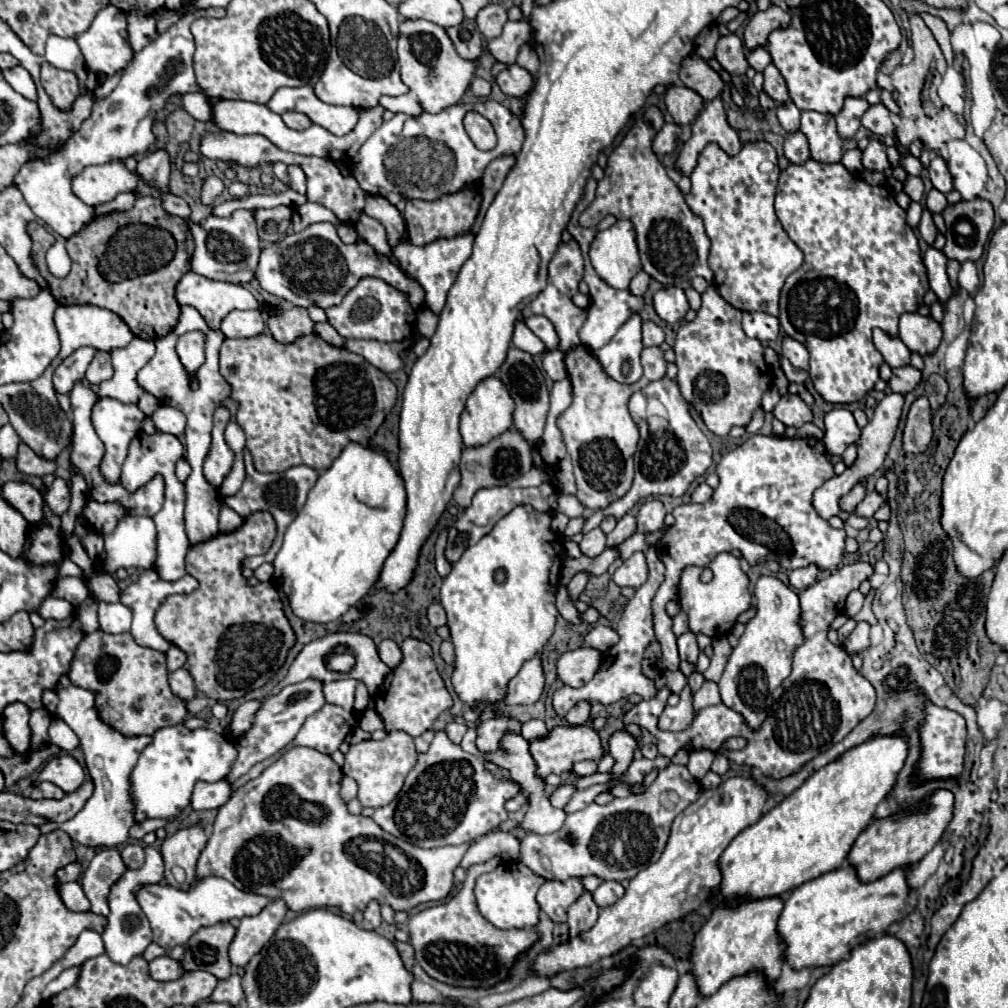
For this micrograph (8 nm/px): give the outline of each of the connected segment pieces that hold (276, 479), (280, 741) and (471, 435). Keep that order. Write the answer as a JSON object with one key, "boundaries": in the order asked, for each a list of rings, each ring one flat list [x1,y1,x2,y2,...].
{"boundaries":[[[246,448,244,449,244,465,246,472,244,485,242,485,242,489,240,489,234,497,224,499,224,505,232,507,232,509,234,509,240,517,244,517,244,519,246,519,248,515,256,513,256,511,268,511,268,513,272,513,272,517,274,517,274,521,276,521,276,525,278,525,278,531,276,531,276,537,274,537,274,543,272,543,270,551,268,551,266,555,246,557,246,559,242,561,244,567,256,569,258,565,262,565,262,563,266,563,266,561,268,561,268,563,274,561,274,557,276,557,276,553,278,553,278,549,280,549,280,545,282,545,284,531,286,531,288,525,294,521,294,517,296,517,298,511,302,509,302,505,306,503,306,495,308,495,308,491,314,487,314,483,316,483,316,479,318,479,318,473,316,473,312,467,308,467,308,465,290,467,290,469,284,471,284,473,258,473,258,471,254,469,254,465,252,465,252,456]],[[308,679,308,681,302,681,302,683,286,685,280,693,264,697,260,707,258,707,258,711,256,711,256,715,254,715,252,727,242,737,234,739,234,747,238,751,238,757,236,757,234,765,232,765,226,781,228,783,236,781,238,777,246,775,250,771,250,767,254,767,256,763,264,761,266,757,272,757,280,749,284,749,296,737,296,733,304,725,306,717,316,713,324,703,326,703,326,699,322,695,322,683,316,681,316,679]],[[488,377,488,379,480,381,476,385,476,389,470,393,466,407,460,415,460,435,464,439,464,445,466,447,486,445,500,433,508,431,512,427,512,411,514,411,514,401,498,377]]]}

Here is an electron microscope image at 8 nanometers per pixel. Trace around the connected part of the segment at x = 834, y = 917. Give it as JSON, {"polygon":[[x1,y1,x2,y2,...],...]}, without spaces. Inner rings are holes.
{"polygon":[[846,865,794,889,784,899,784,909,776,925,776,933,786,945,784,961,796,971,804,967,836,965,848,957,852,947,866,939,882,937,894,921,906,915,910,895,906,871,908,869,894,869,878,881,862,883,856,871]]}

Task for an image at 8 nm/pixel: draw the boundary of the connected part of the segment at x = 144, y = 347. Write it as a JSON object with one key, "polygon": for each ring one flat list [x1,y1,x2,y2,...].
{"polygon":[[134,337,124,349,112,349,110,359,114,375,98,385,100,397,112,397,122,403,136,403,144,389,136,383,136,373,152,359,154,341]]}

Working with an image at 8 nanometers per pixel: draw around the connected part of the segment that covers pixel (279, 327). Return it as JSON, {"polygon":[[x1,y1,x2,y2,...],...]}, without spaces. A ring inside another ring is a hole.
{"polygon":[[262,303,262,309,268,311,268,329,272,337,280,343,292,343,302,335,314,333,314,321,308,317,306,309,290,307,282,309,280,305,266,305]]}

